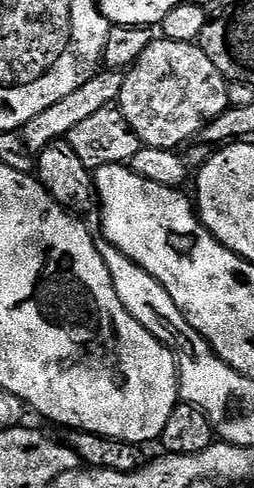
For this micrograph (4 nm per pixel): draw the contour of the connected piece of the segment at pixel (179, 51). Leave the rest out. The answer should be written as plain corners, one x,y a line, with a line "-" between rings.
157,37
128,68
117,103
142,145
177,151
184,143
193,143
201,130
231,107
229,86
197,43

